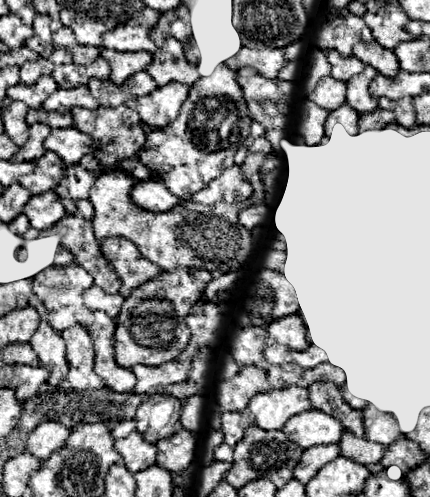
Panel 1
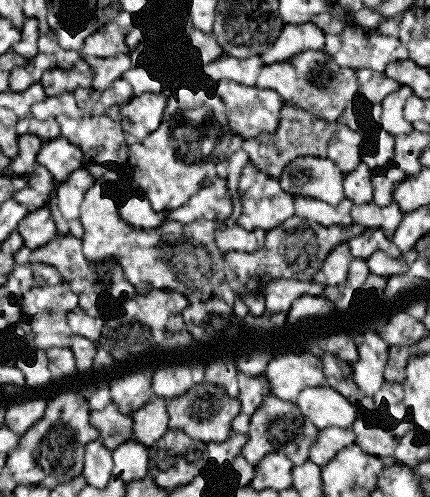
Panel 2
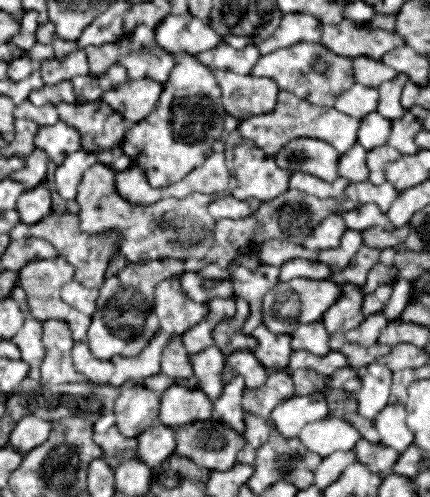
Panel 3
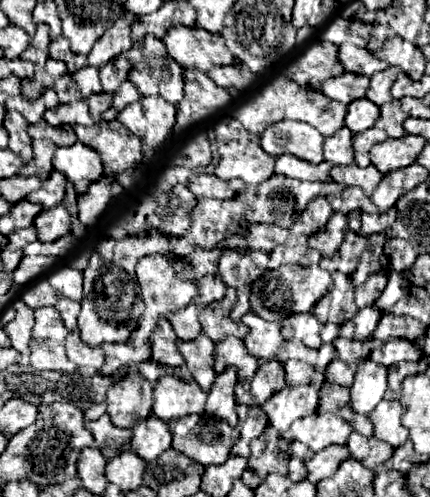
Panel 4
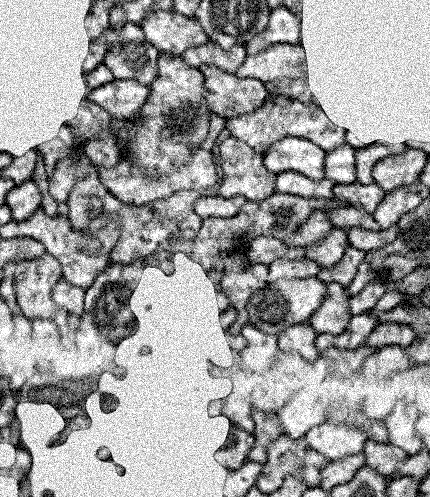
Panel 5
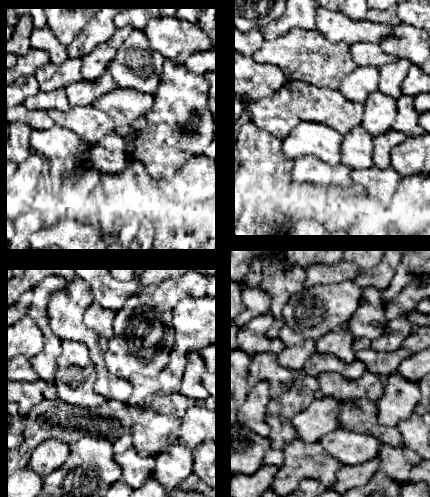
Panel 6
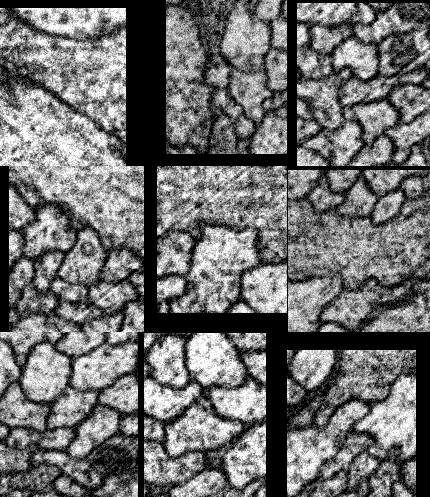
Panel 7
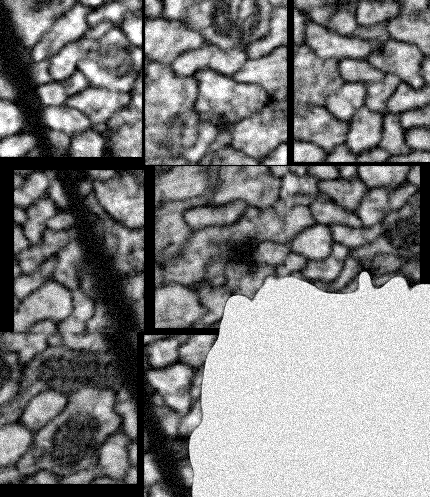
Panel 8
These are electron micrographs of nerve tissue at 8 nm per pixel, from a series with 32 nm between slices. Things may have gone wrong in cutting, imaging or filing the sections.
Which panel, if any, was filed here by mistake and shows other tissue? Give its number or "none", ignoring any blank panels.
7

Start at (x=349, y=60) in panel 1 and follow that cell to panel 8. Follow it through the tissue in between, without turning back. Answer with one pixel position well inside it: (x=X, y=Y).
(x=352, y=72)

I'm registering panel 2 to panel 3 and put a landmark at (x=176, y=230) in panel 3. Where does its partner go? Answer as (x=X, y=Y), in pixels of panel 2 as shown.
(x=181, y=258)

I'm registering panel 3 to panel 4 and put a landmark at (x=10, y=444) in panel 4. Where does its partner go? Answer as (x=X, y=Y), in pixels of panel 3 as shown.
(x=24, y=462)

